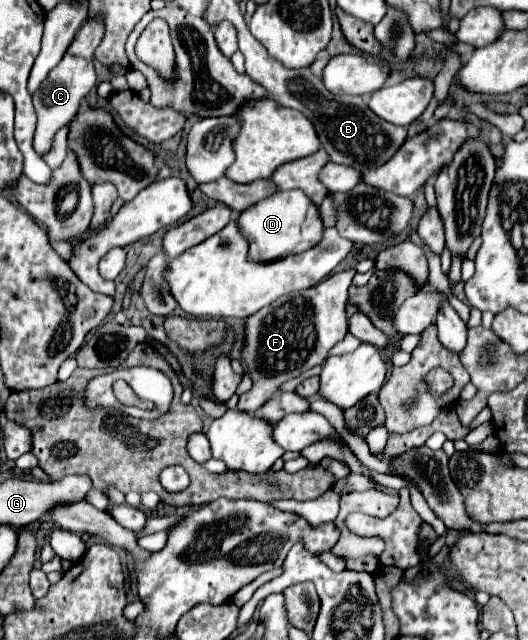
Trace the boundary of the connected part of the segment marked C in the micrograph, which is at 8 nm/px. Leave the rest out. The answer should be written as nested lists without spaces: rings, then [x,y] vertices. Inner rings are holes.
[[[97,16],[93,20],[87,20],[83,28],[75,34],[75,40],[67,48],[63,60],[47,74],[47,80],[39,86],[39,92],[33,96],[33,106],[37,112],[37,130],[35,130],[35,150],[39,156],[43,156],[53,142],[55,132],[71,122],[75,118],[75,112],[81,108],[81,100],[87,96],[87,92],[95,86],[95,68],[93,68],[93,52],[103,40],[103,18]]]

